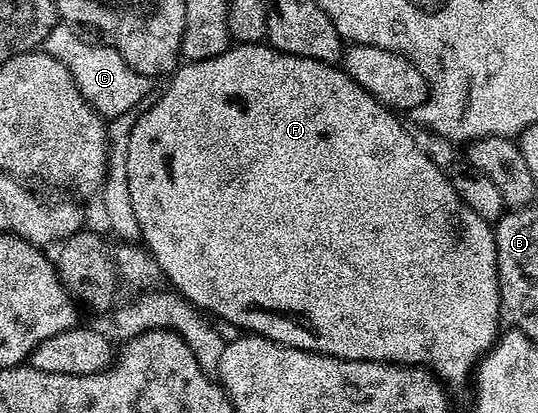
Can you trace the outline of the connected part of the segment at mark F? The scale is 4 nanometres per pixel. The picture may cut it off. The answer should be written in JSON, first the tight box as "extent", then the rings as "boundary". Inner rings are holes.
{"extent":[126,44,503,383],"boundary":[[[241,44],[231,45],[230,49],[224,51],[220,56],[212,56],[212,60],[200,60],[199,62],[186,62],[179,65],[174,71],[166,91],[151,104],[145,111],[139,113],[136,124],[130,133],[130,139],[126,145],[126,167],[128,168],[128,193],[132,196],[132,209],[136,212],[136,224],[140,224],[142,233],[141,241],[145,249],[150,251],[154,262],[158,265],[161,277],[166,277],[171,287],[181,294],[199,310],[215,319],[230,321],[238,326],[243,332],[261,334],[263,338],[270,338],[273,342],[279,342],[285,346],[295,346],[301,350],[311,350],[317,354],[327,354],[333,358],[343,358],[353,362],[392,362],[399,366],[420,366],[437,376],[443,383],[462,382],[466,377],[475,373],[476,367],[482,361],[494,343],[500,337],[498,330],[498,317],[503,317],[502,297],[500,296],[500,284],[498,283],[498,261],[496,260],[496,240],[491,223],[480,220],[464,200],[452,188],[449,173],[442,170],[418,147],[418,142],[402,127],[402,122],[395,111],[389,110],[387,106],[379,104],[371,94],[356,80],[346,75],[346,71],[329,62],[317,62],[311,58],[301,58],[291,54],[282,54],[269,44],[257,46],[244,46]]]}

